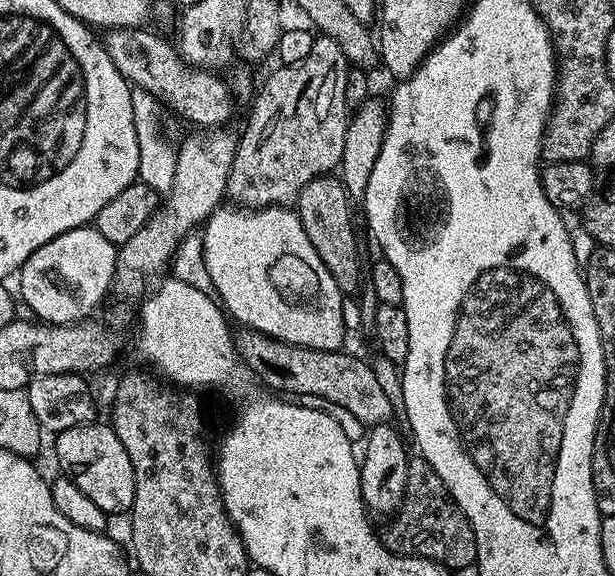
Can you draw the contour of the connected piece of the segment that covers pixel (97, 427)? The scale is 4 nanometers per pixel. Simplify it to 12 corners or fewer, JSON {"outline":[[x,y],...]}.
{"outline":[[112,424],[56,434],[60,472],[128,514],[135,471]]}

